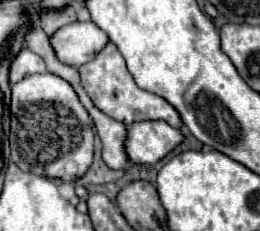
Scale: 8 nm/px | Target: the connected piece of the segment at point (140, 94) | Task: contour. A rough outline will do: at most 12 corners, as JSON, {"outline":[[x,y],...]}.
{"outline":[[120,50],[80,66],[82,86],[108,116],[132,124],[178,112],[136,86]]}

